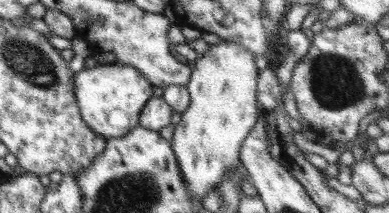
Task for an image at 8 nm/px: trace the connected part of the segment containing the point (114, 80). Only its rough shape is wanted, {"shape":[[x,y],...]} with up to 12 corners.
{"shape":[[129,65],[74,75],[83,123],[103,139],[139,126],[153,95]]}

